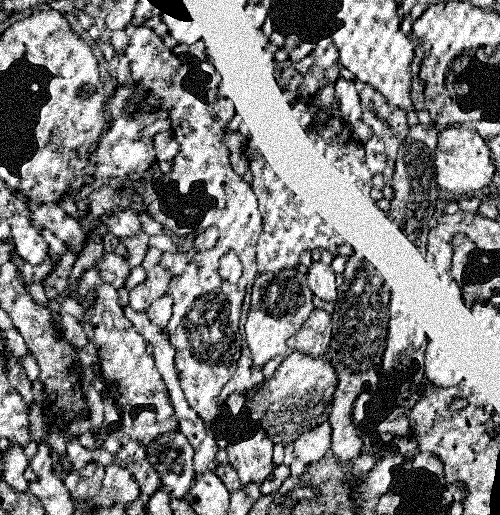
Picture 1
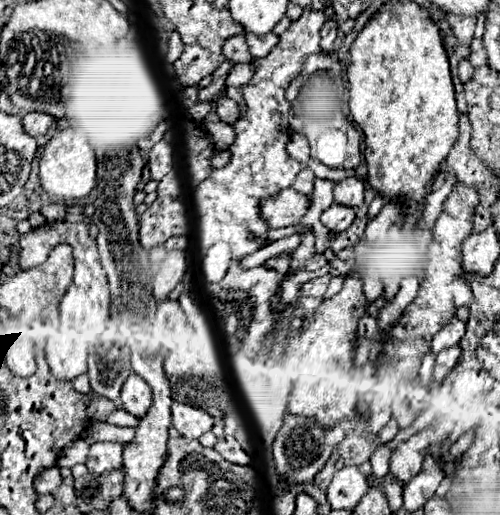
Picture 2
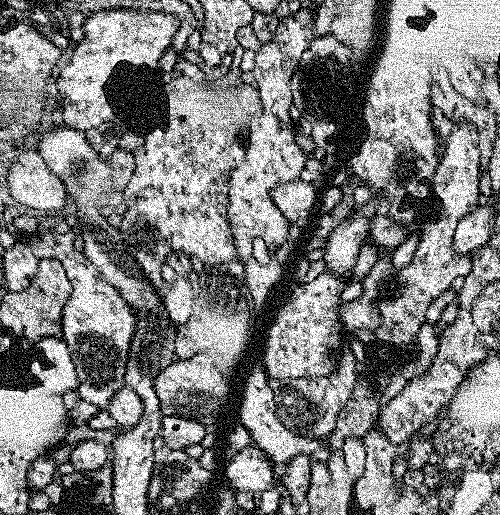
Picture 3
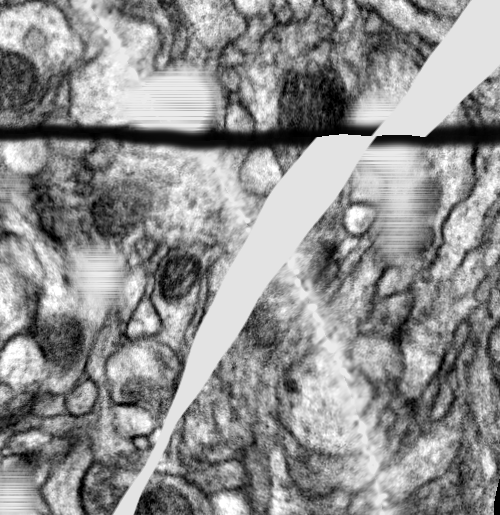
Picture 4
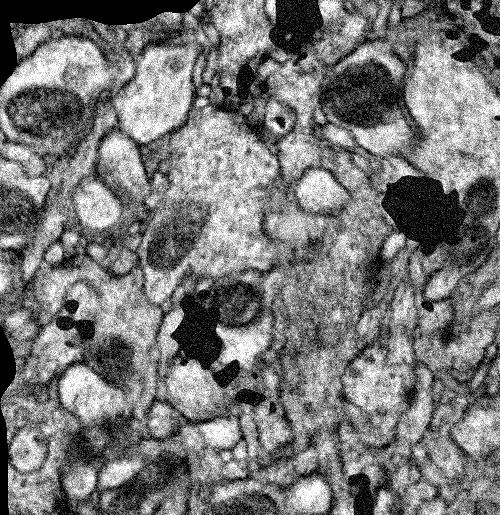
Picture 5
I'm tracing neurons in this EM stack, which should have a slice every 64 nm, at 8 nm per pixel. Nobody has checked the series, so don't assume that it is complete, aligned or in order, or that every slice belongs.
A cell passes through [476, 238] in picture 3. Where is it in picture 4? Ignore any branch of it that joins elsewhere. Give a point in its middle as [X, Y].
[471, 273]

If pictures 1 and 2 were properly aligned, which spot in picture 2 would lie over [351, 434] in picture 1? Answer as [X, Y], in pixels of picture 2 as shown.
[150, 414]

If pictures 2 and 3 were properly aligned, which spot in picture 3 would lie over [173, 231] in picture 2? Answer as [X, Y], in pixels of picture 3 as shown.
[166, 242]

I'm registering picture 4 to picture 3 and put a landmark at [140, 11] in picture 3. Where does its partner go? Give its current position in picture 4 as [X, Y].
[135, 18]

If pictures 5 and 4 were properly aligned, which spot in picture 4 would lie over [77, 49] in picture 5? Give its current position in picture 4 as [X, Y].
[40, 13]

